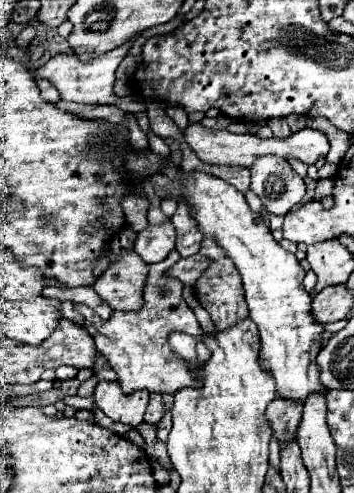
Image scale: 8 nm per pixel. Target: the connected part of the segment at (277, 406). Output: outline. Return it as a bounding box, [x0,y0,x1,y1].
[265,394,303,444]

